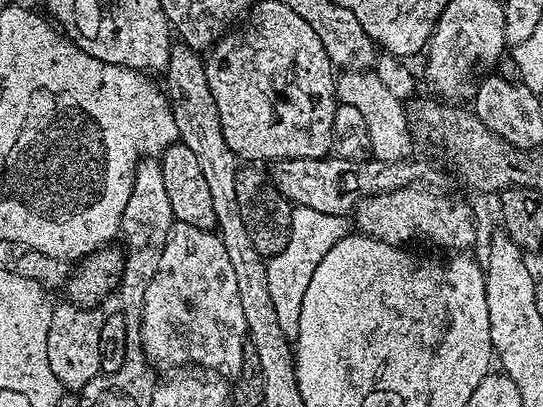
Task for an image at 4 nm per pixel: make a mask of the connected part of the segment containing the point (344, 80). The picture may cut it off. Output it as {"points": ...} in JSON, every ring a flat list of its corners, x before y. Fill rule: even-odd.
{"points":[[373,70,367,72,342,71,337,76,337,99,347,106,355,106,367,122,367,131,371,137,371,156,374,160,397,162,410,159,414,137,411,135,409,120,405,117,405,104,393,100,387,88]]}

